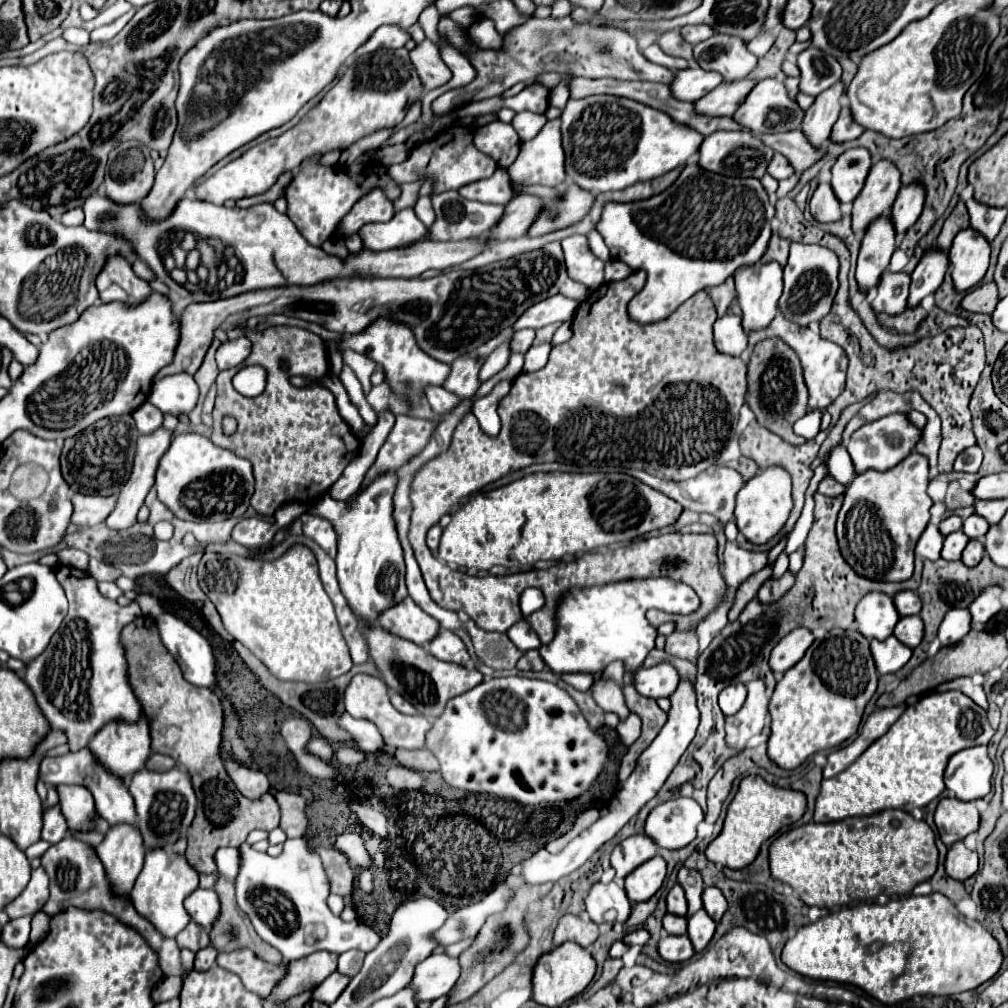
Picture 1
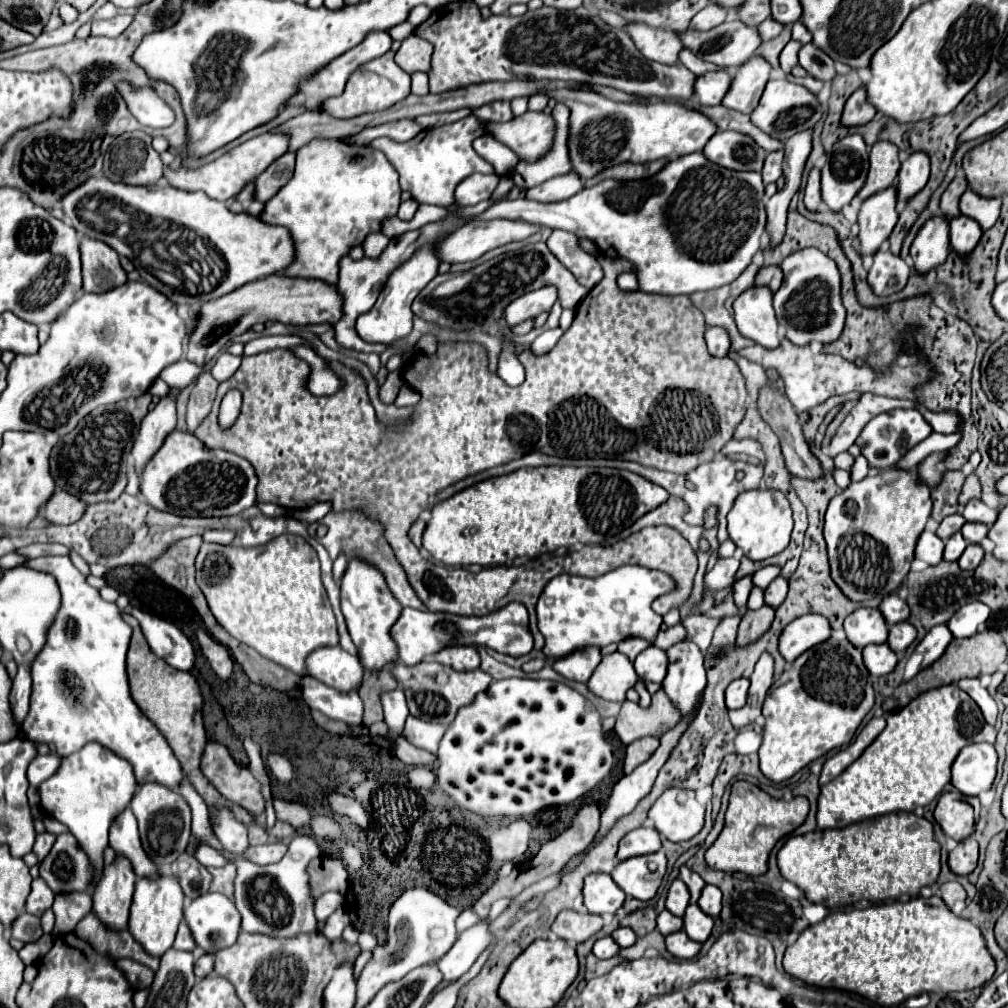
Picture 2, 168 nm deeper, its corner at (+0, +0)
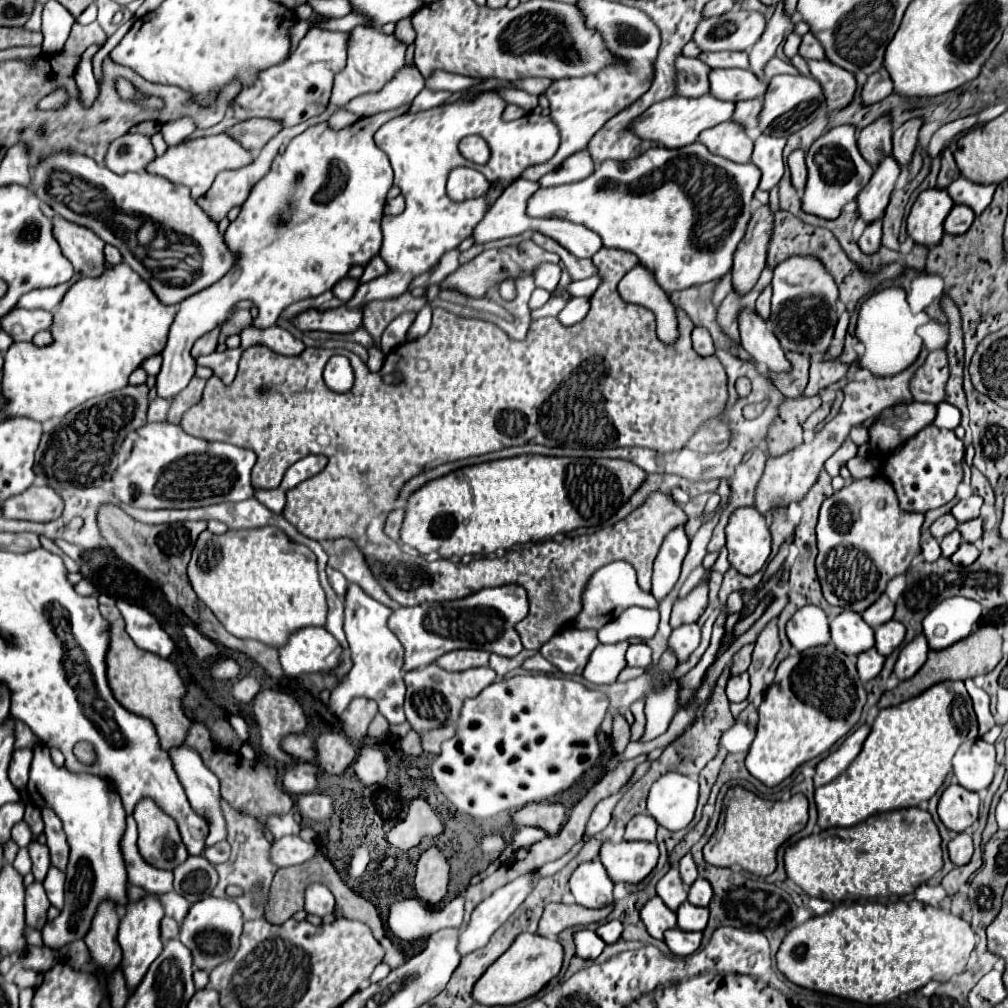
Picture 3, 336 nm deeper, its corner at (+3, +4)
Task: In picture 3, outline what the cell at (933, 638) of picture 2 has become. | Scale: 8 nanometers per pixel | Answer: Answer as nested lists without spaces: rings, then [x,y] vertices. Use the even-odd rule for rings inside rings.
[[[916,636],[910,644],[906,644],[896,660],[896,666],[894,666],[894,674],[900,682],[912,678],[920,668],[922,664],[926,662],[926,656],[928,656],[928,648],[926,648],[926,638]]]

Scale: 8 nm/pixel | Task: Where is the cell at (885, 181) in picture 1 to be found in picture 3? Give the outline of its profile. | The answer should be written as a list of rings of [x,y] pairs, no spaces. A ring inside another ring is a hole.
[[[882,116],[858,132],[860,154],[876,166],[882,158],[892,154],[892,122],[888,116]]]

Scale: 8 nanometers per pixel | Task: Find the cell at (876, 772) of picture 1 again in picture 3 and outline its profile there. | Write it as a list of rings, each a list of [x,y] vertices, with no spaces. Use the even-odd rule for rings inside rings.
[[[938,682],[908,702],[880,710],[874,724],[870,726],[870,734],[862,746],[862,752],[854,758],[848,770],[830,784],[816,790],[817,825],[822,830],[834,826],[848,828],[872,815],[918,806],[920,802],[930,800],[944,784],[946,774],[952,770],[952,756],[956,748],[962,742],[974,738],[978,738],[978,724],[964,682]]]

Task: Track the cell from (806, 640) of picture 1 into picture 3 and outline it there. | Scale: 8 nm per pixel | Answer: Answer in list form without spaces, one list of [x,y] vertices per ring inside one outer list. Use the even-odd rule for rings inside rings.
[[[802,606],[786,624],[786,634],[792,646],[800,652],[812,646],[824,646],[830,642],[830,628],[826,612],[818,606]]]

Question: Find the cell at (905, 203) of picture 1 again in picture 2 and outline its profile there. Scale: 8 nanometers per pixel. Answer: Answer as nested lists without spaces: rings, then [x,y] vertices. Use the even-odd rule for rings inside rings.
[[[911,154],[899,170],[897,176],[897,196],[899,200],[905,204],[909,202],[913,196],[917,196],[925,184],[929,180],[929,158],[927,154]]]

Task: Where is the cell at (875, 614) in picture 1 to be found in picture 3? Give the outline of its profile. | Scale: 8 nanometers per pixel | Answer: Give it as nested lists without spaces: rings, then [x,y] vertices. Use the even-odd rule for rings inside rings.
[[[844,610],[830,622],[830,636],[836,650],[848,656],[858,656],[874,646],[874,630],[852,610]]]

